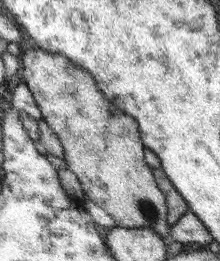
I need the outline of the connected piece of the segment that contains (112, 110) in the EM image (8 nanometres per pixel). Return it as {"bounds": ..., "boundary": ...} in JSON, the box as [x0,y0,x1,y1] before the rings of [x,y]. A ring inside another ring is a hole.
{"bounds":[19,49,169,241],"boundary":[[[28,49],[24,53],[19,53],[19,61],[21,61],[21,81],[28,87],[32,98],[35,100],[36,106],[38,107],[41,119],[45,124],[53,131],[53,134],[59,139],[60,145],[63,151],[63,160],[67,166],[67,170],[75,175],[80,183],[81,190],[86,197],[86,200],[95,203],[97,207],[107,212],[115,222],[115,226],[122,228],[149,228],[152,229],[157,235],[160,235],[163,239],[168,241],[168,229],[169,225],[166,222],[166,203],[163,193],[157,188],[156,181],[149,168],[144,161],[145,148],[141,144],[139,139],[139,130],[137,130],[136,121],[128,115],[125,115],[121,110],[118,110],[104,95],[97,89],[95,80],[89,73],[85,72],[83,68],[75,65],[67,57],[58,53],[49,53],[38,49]]]}

